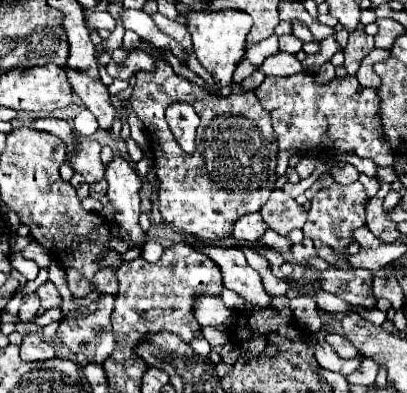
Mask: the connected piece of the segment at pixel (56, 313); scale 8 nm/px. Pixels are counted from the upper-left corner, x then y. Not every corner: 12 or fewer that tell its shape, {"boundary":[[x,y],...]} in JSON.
{"boundary":[[49,309],[35,317],[33,321],[39,325],[49,325],[62,319],[62,311]]}

